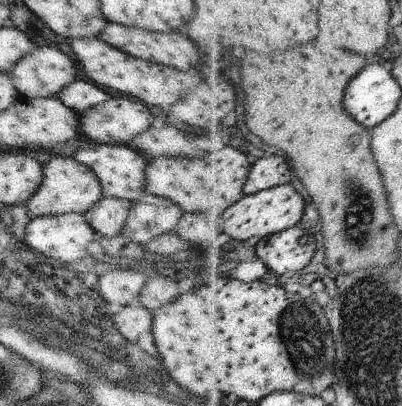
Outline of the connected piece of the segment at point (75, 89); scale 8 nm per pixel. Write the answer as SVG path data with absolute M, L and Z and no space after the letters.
M72 80L55 95L69 110L79 116L94 106L103 104L111 96L91 81Z

